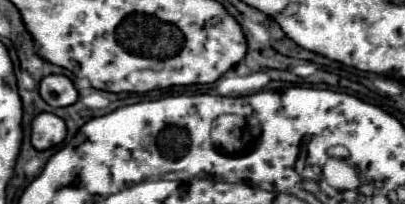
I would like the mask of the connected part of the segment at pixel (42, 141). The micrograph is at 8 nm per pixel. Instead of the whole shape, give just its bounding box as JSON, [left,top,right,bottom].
[32,112,66,150]

